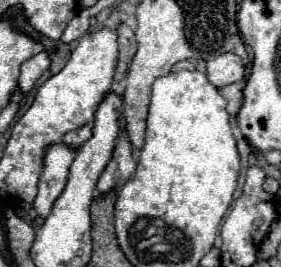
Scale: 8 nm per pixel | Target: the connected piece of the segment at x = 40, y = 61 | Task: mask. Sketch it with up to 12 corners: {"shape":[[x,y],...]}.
{"shape":[[45,52],[21,66],[19,90],[25,106],[37,80],[49,70]]}

